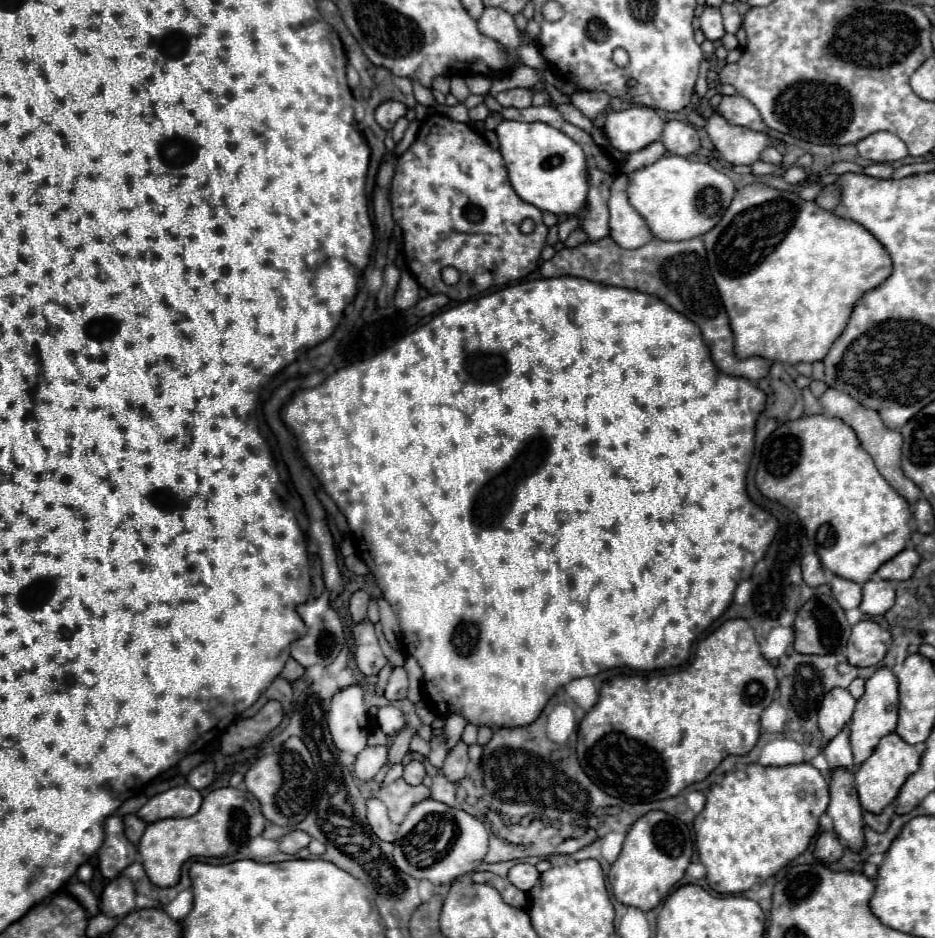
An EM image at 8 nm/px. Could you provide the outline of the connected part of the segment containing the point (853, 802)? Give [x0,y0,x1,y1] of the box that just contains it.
[827,769,865,853]

